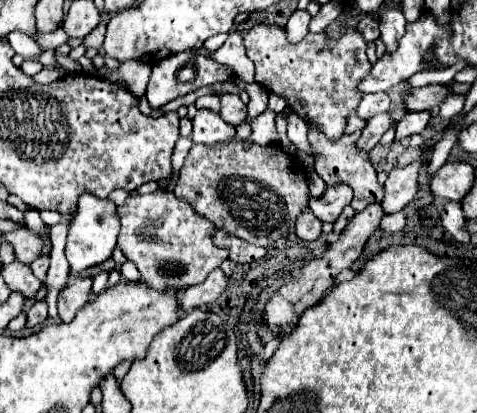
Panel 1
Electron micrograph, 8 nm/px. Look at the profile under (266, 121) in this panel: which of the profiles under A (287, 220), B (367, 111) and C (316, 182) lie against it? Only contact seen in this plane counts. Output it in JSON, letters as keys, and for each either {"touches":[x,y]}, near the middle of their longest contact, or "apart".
{"A":{"touches":[258,144]},"B":"apart","C":"apart"}

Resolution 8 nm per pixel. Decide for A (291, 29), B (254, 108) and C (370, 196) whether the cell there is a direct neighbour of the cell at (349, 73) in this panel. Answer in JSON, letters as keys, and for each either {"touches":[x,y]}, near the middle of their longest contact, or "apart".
{"A":{"touches":[290,41]},"B":{"touches":[263,86]},"C":{"touches":[326,135]}}

